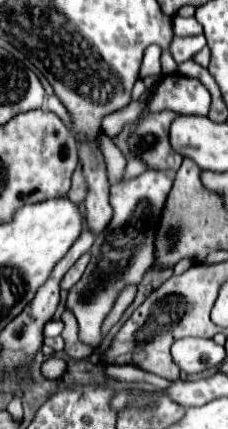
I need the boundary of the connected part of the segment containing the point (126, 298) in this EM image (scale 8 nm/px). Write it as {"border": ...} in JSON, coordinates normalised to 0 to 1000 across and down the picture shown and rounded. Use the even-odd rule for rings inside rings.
{"border":[[[561,664],[561,669],[518,688],[518,697],[509,697],[509,706],[500,706],[500,716],[491,716],[482,734],[465,739],[456,762],[447,762],[447,776],[456,776],[456,781],[491,767],[491,758],[509,758],[509,753],[526,748],[526,739],[535,739],[535,730],[544,730],[544,720],[579,706],[588,688],[596,688],[596,669],[570,669],[570,664]]]}

